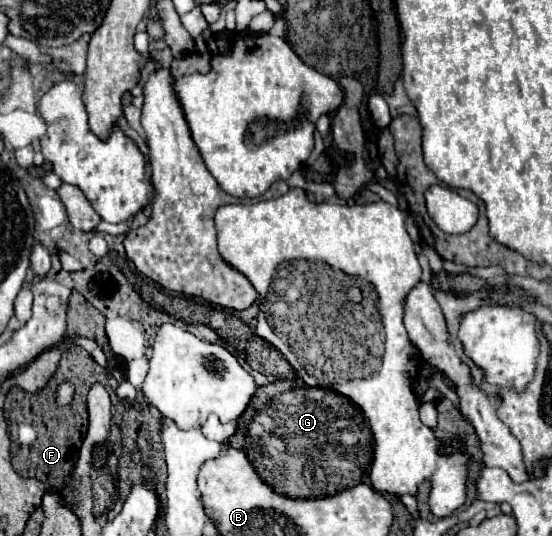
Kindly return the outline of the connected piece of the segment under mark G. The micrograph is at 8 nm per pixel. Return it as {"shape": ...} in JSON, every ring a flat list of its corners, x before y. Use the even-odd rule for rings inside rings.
{"shape":[[287,380,263,386,263,396,253,398,255,402,241,414,237,432,227,444,245,452,265,484,291,498,323,498,367,482,371,460,365,462,361,450,371,444,371,430,361,408,335,390,311,388,303,382,301,398,281,398,281,394,289,394,289,386],[257,424,263,424,263,440,253,436],[349,456,355,456,355,460,349,460]]}

